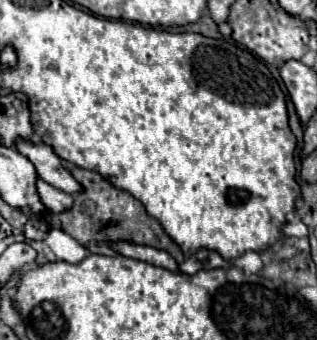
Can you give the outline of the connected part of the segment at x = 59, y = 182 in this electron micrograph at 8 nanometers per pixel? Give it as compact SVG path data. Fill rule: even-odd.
M18 141L16 149L34 163L40 179L50 183L52 187L70 195L76 195L82 191L82 185L72 177L72 173L62 165L62 159L48 145Z

